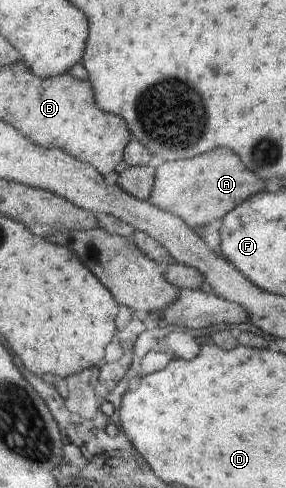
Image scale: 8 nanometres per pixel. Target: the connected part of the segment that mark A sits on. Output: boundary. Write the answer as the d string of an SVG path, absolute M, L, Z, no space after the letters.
M220 147L218 151L200 155L196 159L167 161L159 165L153 195L148 203L180 216L191 228L206 227L207 223L223 219L237 205L264 189L265 179L250 171L232 149Z

